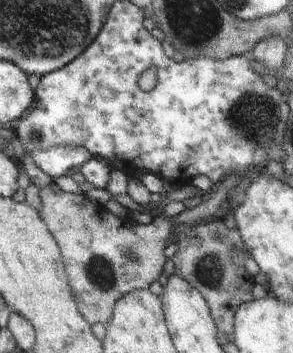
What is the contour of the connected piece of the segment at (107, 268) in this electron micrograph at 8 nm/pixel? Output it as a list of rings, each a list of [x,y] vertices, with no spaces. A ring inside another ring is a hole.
[[[23,151],[19,152],[19,155],[24,169],[32,182],[25,189],[25,202],[39,212],[40,217],[43,218],[48,229],[55,236],[59,248],[64,249],[64,263],[68,265],[68,277],[72,277],[72,293],[76,293],[75,301],[80,301],[80,313],[87,318],[89,323],[92,321],[92,325],[94,323],[106,323],[108,325],[113,314],[113,307],[121,297],[135,290],[148,290],[150,283],[160,277],[162,267],[164,267],[164,259],[166,259],[164,257],[164,247],[166,247],[166,239],[170,237],[170,224],[197,223],[214,216],[220,206],[220,202],[228,199],[232,188],[235,188],[243,179],[242,177],[228,177],[228,181],[224,181],[224,185],[217,186],[216,197],[203,201],[194,209],[191,208],[182,211],[174,219],[166,219],[161,214],[161,216],[154,217],[148,224],[140,224],[126,212],[122,212],[116,216],[110,210],[106,209],[106,207],[91,201],[86,195],[71,194],[62,189],[57,181],[54,181],[50,175],[44,173],[36,165],[31,154]]]

